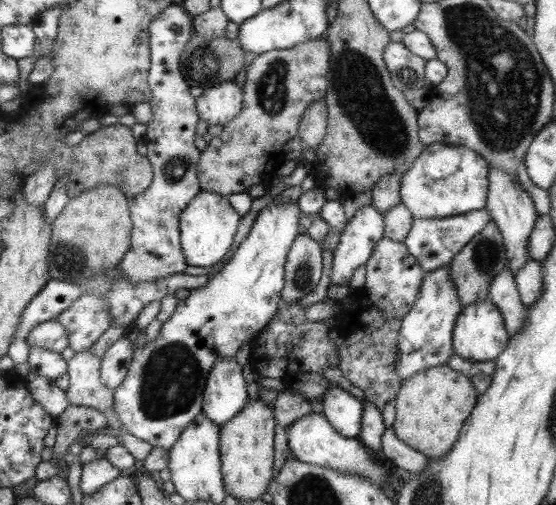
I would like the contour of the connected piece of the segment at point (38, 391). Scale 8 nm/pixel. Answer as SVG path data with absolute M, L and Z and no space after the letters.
M31 371L26 377L28 378L32 395L34 395L40 403L43 403L44 407L47 408L47 410L56 418L60 417L60 415L62 415L68 407L71 406L68 392L64 391L64 389L60 389L56 380L44 377L43 375L34 373L33 371Z

